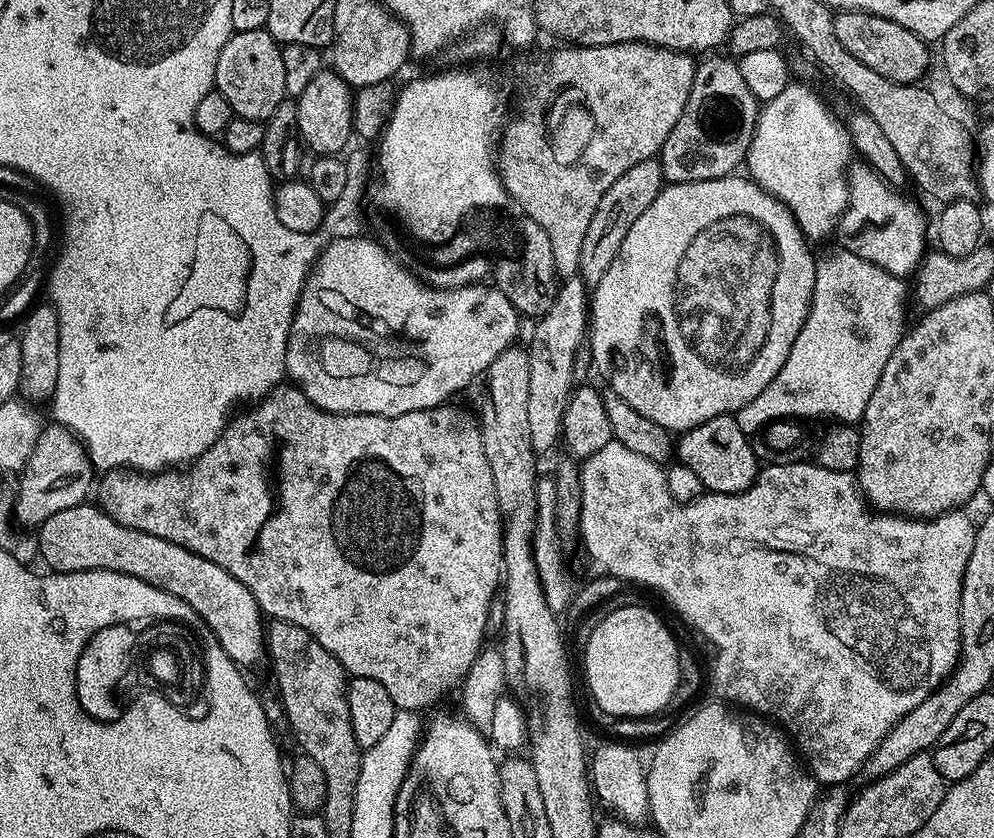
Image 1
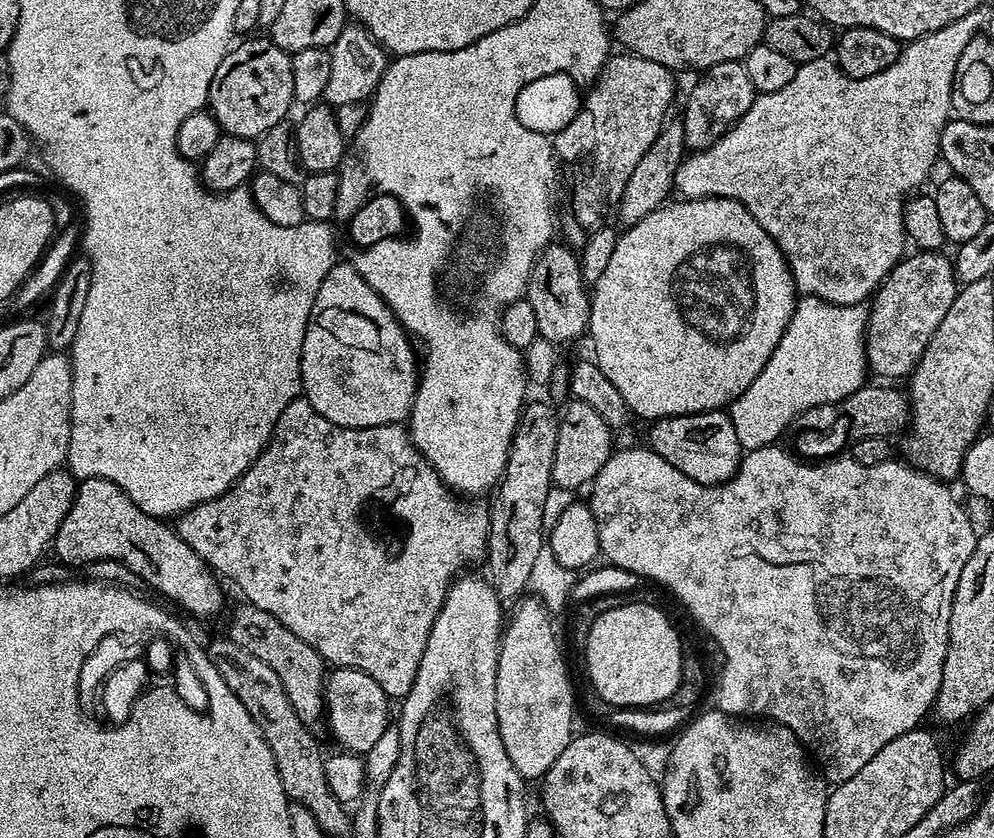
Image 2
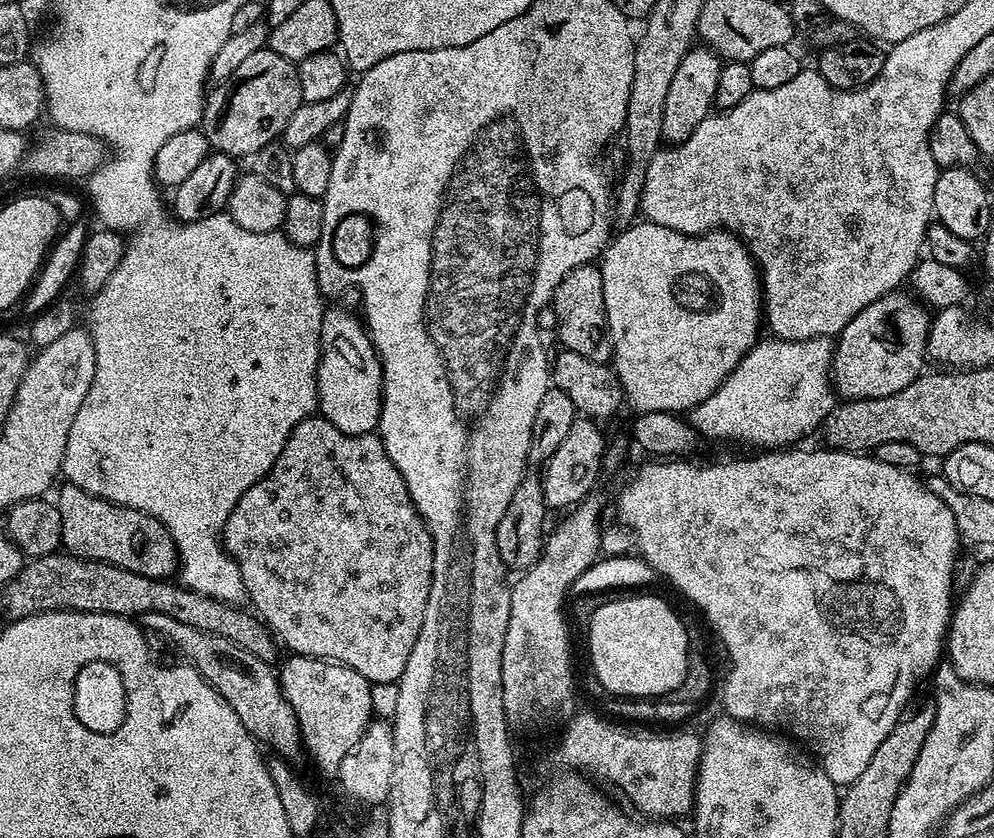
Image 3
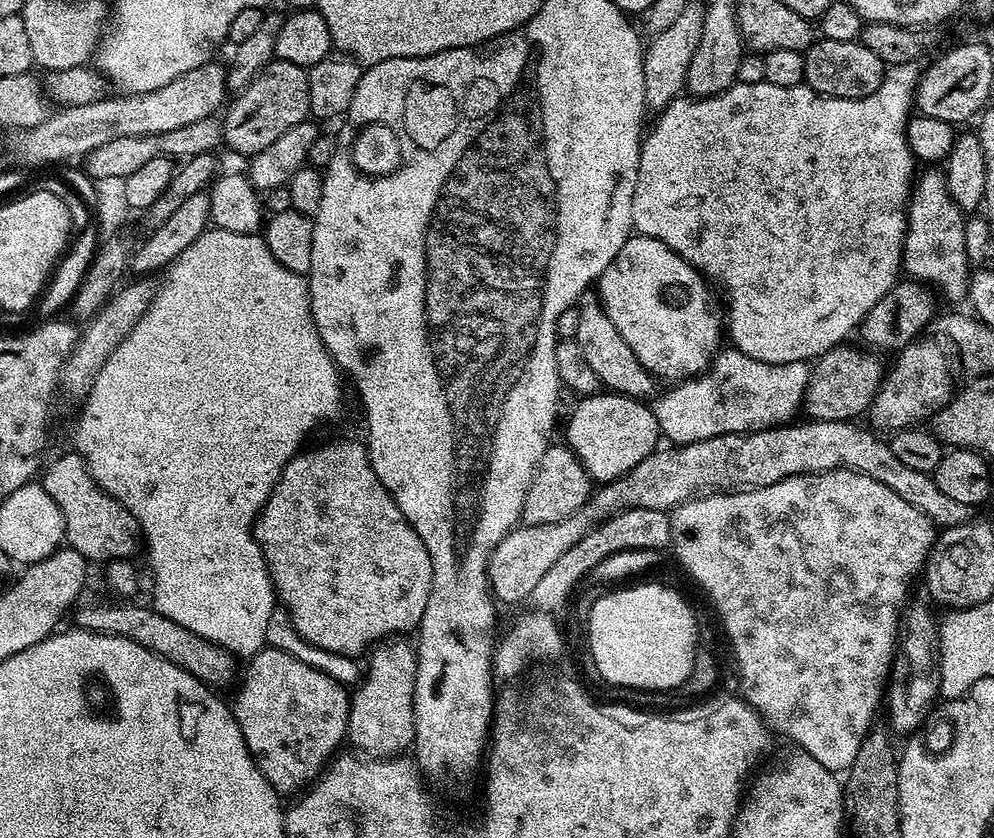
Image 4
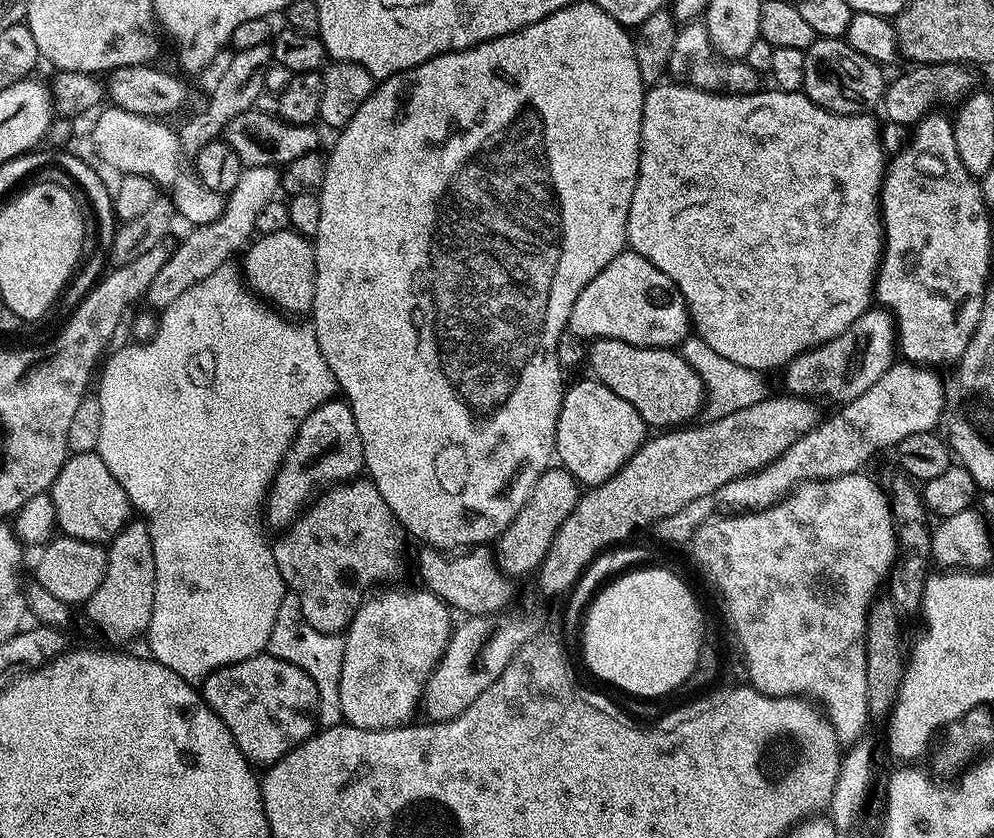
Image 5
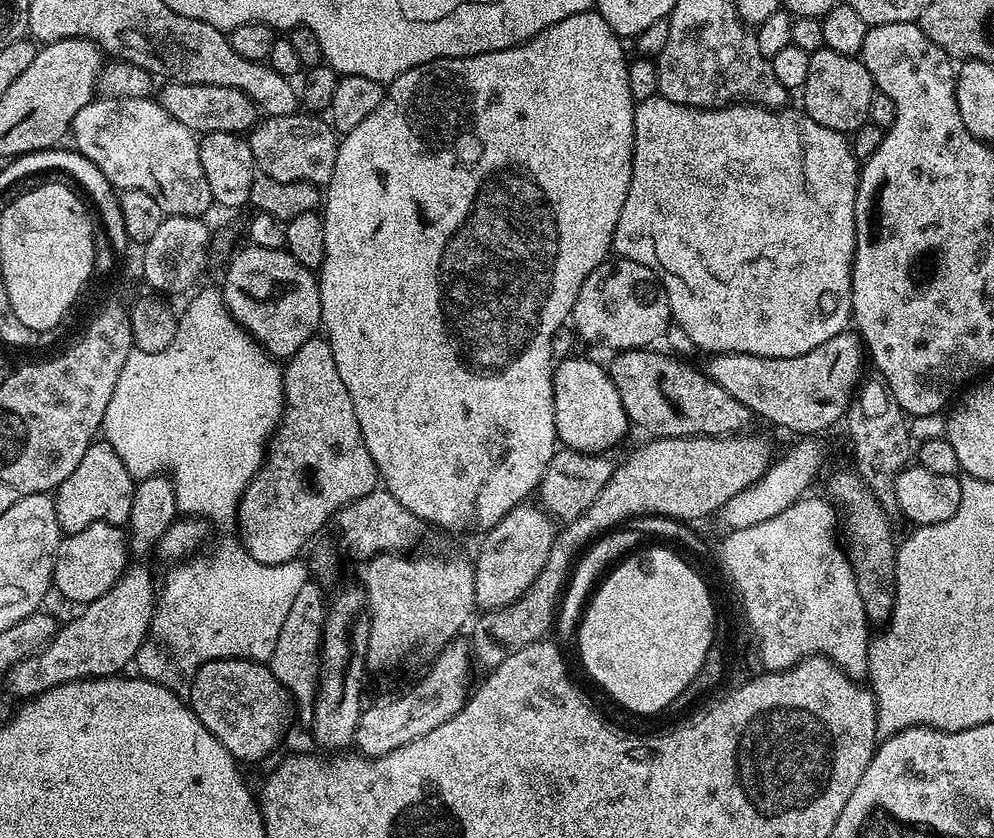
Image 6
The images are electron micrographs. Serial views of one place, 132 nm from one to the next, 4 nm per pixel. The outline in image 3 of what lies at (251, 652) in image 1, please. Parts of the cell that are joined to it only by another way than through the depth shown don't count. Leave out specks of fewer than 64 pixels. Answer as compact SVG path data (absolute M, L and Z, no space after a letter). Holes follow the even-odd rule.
M65 483L63 487L58 499L61 538L63 547L71 555L113 564L155 580L171 577L177 571L180 556L176 553L176 543L170 530L166 530L158 518L142 510L111 504L73 484Z

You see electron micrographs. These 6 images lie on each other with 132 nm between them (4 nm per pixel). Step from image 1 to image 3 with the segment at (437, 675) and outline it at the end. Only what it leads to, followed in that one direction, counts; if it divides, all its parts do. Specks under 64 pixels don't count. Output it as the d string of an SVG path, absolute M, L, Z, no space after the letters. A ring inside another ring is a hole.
M319 414L307 416L290 434L278 462L267 472L242 498L230 514L222 533L224 549L234 558L242 574L242 582L247 599L252 599L251 607L258 613L261 621L274 633L275 639L289 649L289 653L298 656L313 656L319 660L333 660L336 664L350 666L358 670L366 679L376 683L397 683L406 670L406 661L410 659L410 650L418 642L418 630L422 630L422 618L426 614L426 602L430 598L432 581L432 536L424 525L424 519L418 514L414 502L408 493L406 482L390 462L379 435L367 432L357 436L347 436L331 422Z

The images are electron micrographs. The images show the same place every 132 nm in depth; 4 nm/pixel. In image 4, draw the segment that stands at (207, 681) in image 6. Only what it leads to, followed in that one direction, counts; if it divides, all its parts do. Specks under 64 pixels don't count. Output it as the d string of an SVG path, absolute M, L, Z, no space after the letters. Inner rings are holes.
M269 646L261 648L245 664L248 665L245 668L243 665L242 675L235 685L236 693L230 699L232 716L238 722L238 730L242 730L242 738L250 750L252 760L270 786L280 794L299 793L307 789L337 755L336 747L345 743L348 734L349 689L322 670L299 661L294 654Z

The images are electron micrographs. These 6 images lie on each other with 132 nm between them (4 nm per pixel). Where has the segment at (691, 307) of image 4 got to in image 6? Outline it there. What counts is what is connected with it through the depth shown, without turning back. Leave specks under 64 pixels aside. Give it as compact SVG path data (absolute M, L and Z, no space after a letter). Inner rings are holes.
M623 258L613 259L611 262L600 264L588 275L586 282L578 290L578 298L572 307L571 323L576 323L574 332L577 337L589 340L592 344L601 344L611 350L627 350L629 348L648 348L655 340L663 341L673 323L672 307L668 295L660 279L646 266L633 260Z

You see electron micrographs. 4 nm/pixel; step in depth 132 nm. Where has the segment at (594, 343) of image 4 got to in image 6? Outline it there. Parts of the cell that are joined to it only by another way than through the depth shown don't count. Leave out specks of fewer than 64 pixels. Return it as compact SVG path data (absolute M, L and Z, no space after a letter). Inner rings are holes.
M629 348L627 350L620 350L615 353L616 356L612 360L612 364L607 365L608 376L614 382L614 386L618 390L618 398L622 398L622 406L626 410L629 421L633 425L636 424L640 428L645 428L649 433L647 434L652 438L659 438L665 436L666 438L682 438L683 436L734 436L745 431L744 428L748 423L754 420L752 412L746 407L742 406L742 402L738 402L738 398L732 397L731 394L726 394L726 390L722 390L722 386L718 386L718 382L708 379L699 367L691 368L688 364L683 364L683 359L677 358L675 355L664 352L652 352L656 350L649 350L648 348Z

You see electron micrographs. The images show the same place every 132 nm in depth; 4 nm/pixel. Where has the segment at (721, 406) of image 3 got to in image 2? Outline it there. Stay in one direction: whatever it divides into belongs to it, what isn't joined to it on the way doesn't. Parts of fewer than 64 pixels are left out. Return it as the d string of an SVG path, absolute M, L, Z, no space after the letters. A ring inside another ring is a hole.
M817 296L797 299L782 342L770 354L770 362L762 366L762 374L727 409L741 449L775 445L795 416L811 408L836 404L865 387L864 379L870 376L868 355L864 352L867 331L868 308L864 304L831 304Z

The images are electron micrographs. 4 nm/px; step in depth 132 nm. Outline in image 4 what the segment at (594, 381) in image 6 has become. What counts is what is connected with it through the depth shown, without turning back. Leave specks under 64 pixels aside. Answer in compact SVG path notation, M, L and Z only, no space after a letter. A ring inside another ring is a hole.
M601 390L595 396L582 396L575 402L576 409L568 416L563 439L593 481L617 480L638 466L642 458L657 451L662 440L660 427L643 399Z

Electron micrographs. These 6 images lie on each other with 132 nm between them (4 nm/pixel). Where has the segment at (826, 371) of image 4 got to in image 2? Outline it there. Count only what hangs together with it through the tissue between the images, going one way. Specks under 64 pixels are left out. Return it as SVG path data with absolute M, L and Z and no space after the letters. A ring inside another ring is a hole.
M919 250L905 255L900 263L895 264L890 274L876 289L868 308L868 331L864 337L864 352L868 355L868 366L873 373L885 376L885 381L896 382L896 379L912 375L920 355L926 350L934 330L938 330L938 322L946 318L946 310L954 302L958 291L956 270L951 259L944 257L943 251L922 252Z

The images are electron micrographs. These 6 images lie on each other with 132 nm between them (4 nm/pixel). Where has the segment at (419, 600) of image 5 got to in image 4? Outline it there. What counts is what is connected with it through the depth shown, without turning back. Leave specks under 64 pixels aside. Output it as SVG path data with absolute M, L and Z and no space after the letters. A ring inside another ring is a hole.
M389 638L383 642L377 643L375 647L367 653L366 659L368 659L368 670L363 673L362 679L355 685L354 691L350 696L350 703L348 706L348 734L346 737L347 743L353 744L357 753L363 754L368 758L396 758L404 752L413 747L416 739L416 723L414 722L414 682L416 681L416 649L411 643L407 644L407 639L404 638Z

